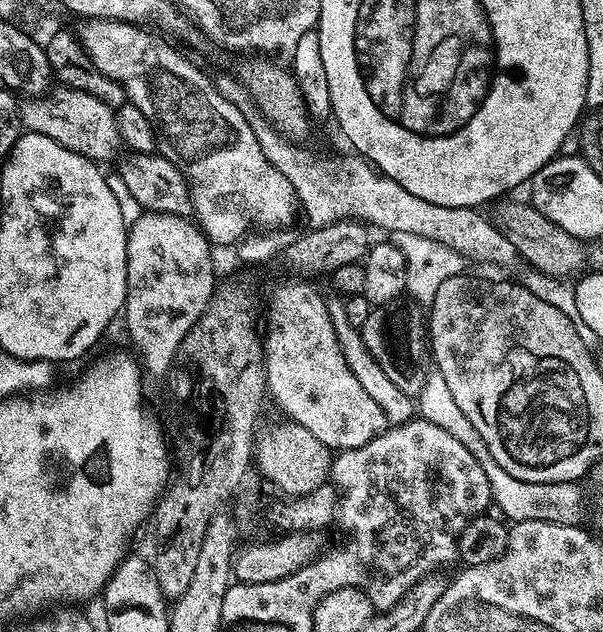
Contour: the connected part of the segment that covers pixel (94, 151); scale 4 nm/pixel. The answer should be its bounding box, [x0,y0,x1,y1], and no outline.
[19,85,122,163]

